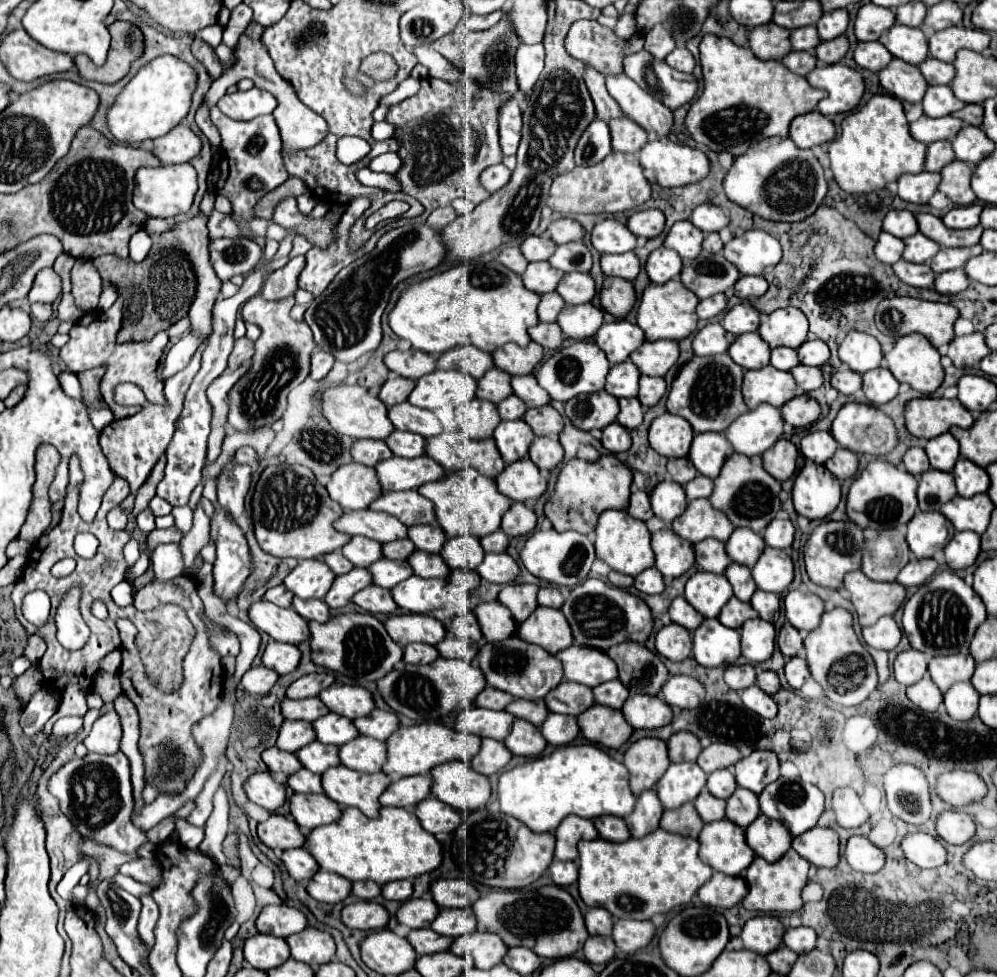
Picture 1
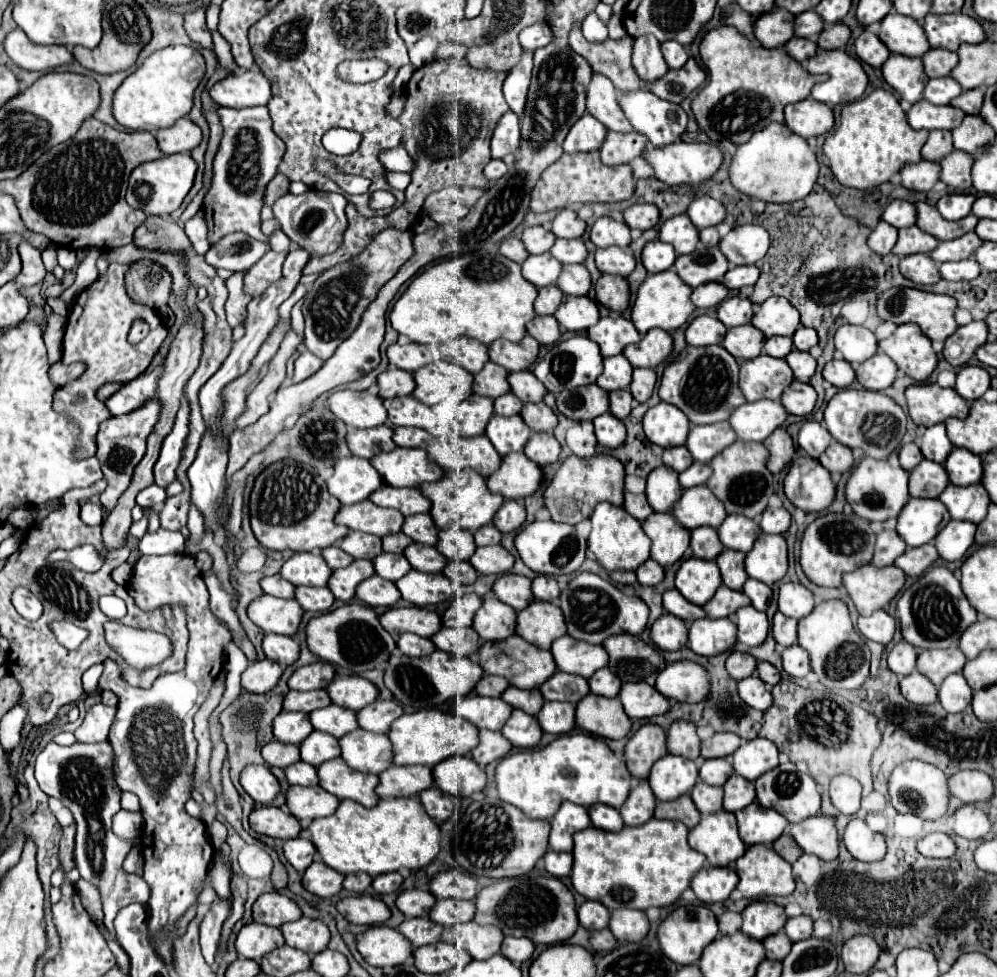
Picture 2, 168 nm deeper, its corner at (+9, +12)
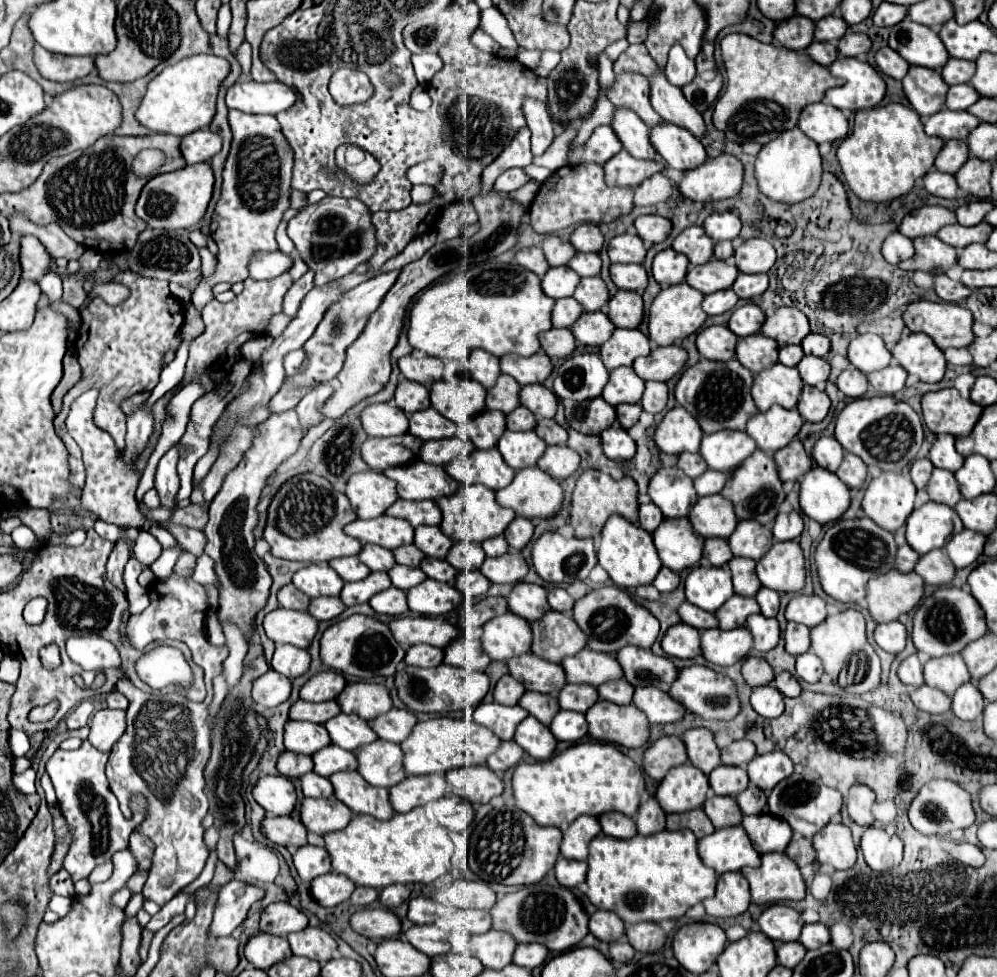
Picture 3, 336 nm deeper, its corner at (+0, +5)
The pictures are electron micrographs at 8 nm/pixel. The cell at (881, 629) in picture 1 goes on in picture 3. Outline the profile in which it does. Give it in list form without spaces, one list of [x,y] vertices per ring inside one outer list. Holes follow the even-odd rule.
[[[899,621],[877,625],[877,629],[875,629],[875,643],[881,649],[897,655],[899,651],[905,649],[905,643],[907,643],[907,629],[905,629],[905,625],[899,623]]]

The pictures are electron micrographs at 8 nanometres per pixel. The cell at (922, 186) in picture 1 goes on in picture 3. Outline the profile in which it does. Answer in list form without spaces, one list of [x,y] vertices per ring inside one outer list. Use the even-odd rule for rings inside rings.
[[[931,169],[931,171],[923,177],[923,187],[925,187],[927,193],[931,193],[931,195],[935,195],[935,197],[945,197],[945,199],[955,197],[955,191],[959,189],[953,175],[941,173],[941,171],[937,171],[937,169]]]

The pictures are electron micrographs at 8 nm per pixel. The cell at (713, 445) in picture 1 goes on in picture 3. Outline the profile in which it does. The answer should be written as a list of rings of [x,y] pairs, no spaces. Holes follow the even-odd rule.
[[[725,429],[725,433],[705,433],[699,453],[707,461],[709,469],[731,473],[755,451],[755,447],[755,441],[745,431]]]

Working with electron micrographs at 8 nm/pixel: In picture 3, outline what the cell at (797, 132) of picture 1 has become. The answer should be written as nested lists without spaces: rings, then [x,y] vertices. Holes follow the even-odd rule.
[[[811,103],[799,117],[799,129],[815,143],[833,143],[847,135],[849,123],[839,109],[825,103]]]

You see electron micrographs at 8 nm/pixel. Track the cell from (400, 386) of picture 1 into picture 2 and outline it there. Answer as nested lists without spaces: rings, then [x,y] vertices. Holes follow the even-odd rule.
[[[392,366],[384,374],[380,374],[378,388],[380,388],[380,398],[410,396],[416,388],[416,382],[414,382],[414,376],[410,372]]]

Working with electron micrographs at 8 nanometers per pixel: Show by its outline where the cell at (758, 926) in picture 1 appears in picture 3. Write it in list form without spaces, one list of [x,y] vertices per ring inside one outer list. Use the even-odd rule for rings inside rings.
[[[771,905],[767,907],[761,917],[757,919],[761,931],[775,943],[785,943],[785,941],[797,941],[799,933],[803,929],[803,919],[801,913],[785,907],[785,905]]]

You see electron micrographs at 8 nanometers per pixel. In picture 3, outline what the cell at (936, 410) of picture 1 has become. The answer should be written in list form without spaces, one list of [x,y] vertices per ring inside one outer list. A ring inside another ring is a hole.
[[[941,389],[937,393],[927,393],[921,399],[923,419],[927,429],[933,433],[951,433],[951,435],[969,435],[975,427],[981,407],[973,405],[971,399],[959,395],[957,389]]]

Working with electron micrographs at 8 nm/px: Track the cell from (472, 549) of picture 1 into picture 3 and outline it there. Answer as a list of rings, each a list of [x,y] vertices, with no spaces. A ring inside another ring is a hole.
[[[459,541],[447,553],[447,561],[457,571],[473,571],[473,569],[479,569],[481,563],[483,563],[483,559],[485,559],[485,551],[481,549],[479,543]]]

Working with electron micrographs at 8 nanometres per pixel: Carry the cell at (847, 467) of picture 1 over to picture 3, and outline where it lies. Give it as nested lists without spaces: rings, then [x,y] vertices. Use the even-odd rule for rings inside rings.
[[[845,453],[839,469],[835,471],[837,477],[849,487],[849,489],[859,489],[865,483],[867,477],[867,465],[853,453]]]

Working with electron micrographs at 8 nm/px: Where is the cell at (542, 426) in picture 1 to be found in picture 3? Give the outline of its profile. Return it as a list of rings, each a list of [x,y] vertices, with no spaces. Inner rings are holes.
[[[539,419],[535,433],[547,443],[547,445],[559,445],[567,441],[567,431],[555,421],[555,419]]]

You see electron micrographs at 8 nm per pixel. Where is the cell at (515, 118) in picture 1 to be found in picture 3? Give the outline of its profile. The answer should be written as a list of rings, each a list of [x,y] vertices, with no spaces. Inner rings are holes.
[[[521,127],[515,137],[511,139],[509,147],[503,149],[503,153],[483,171],[483,189],[481,195],[489,193],[493,189],[495,179],[507,171],[509,167],[525,167],[533,161],[533,154],[531,152],[531,131],[528,127]]]

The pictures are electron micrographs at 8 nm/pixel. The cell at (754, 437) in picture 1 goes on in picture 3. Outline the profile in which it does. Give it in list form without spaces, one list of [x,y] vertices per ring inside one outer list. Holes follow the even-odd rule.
[[[773,405],[769,411],[757,413],[749,419],[747,433],[755,439],[761,451],[775,453],[799,433],[801,425],[803,419],[797,409],[783,409]]]

